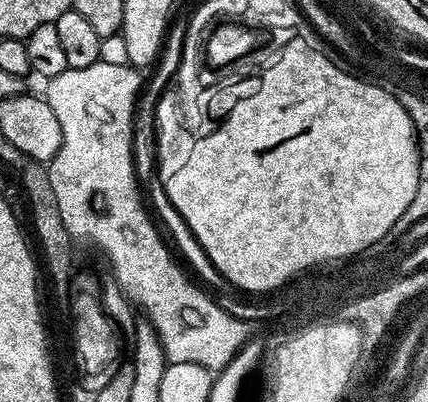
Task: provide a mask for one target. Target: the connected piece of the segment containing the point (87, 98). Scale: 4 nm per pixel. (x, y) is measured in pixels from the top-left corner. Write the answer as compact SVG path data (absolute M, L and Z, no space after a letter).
M95 62L87 65L87 69L69 69L59 73L59 77L48 80L44 84L43 97L55 109L55 117L59 117L59 125L63 129L63 145L59 153L48 164L51 177L51 189L55 189L55 201L59 201L59 213L63 217L63 225L74 240L79 241L79 233L89 229L89 225L81 223L81 171L89 169L93 163L113 163L115 159L123 159L133 155L133 108L137 106L137 97L141 94L143 75L132 65L107 65Z

